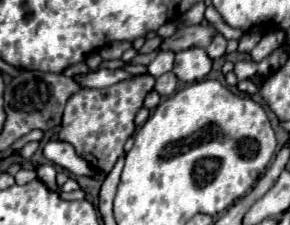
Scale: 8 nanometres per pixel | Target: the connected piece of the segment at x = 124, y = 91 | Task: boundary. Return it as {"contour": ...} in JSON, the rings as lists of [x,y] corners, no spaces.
{"contour":[[[148,73],[124,79],[104,89],[80,89],[80,93],[74,93],[66,103],[58,139],[70,143],[76,149],[76,155],[88,161],[92,169],[108,175],[116,165],[118,157],[122,155],[124,143],[132,137],[136,129],[134,117],[144,105],[144,97],[152,89],[154,89],[154,77]]]}

